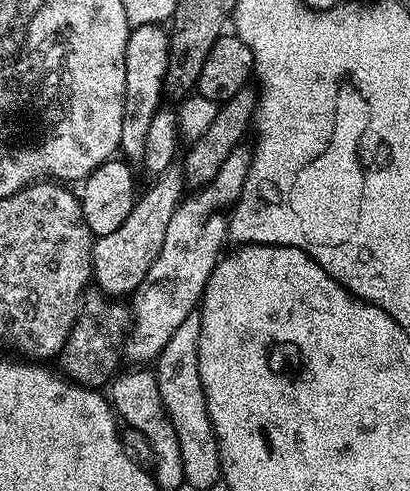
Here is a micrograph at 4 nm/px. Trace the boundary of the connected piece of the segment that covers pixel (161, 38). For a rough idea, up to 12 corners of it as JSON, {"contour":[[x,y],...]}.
{"contour":[[133,28],[120,155],[144,161],[147,129],[162,105],[169,36]]}

